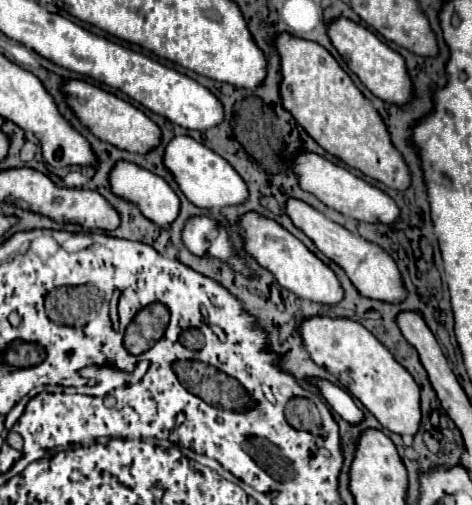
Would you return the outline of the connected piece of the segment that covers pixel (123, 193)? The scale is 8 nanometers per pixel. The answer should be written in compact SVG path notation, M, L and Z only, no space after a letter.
M118 160L114 164L114 168L110 170L108 174L108 182L110 182L110 188L114 192L114 196L120 196L122 200L138 206L138 210L148 218L152 220L154 224L158 226L166 226L166 224L172 224L178 216L178 210L180 210L180 200L176 196L176 192L170 188L170 184L166 180L162 180L160 176L140 168L138 164L134 162L128 162L128 160Z

